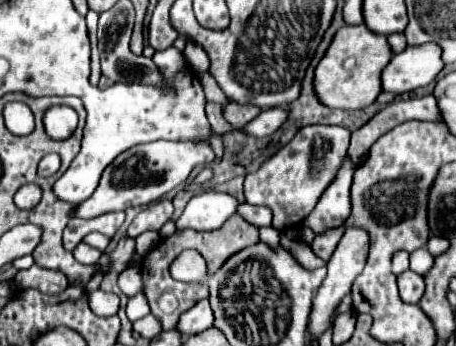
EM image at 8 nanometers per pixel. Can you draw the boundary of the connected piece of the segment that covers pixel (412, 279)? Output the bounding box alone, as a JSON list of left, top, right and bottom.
[397,271,425,305]

